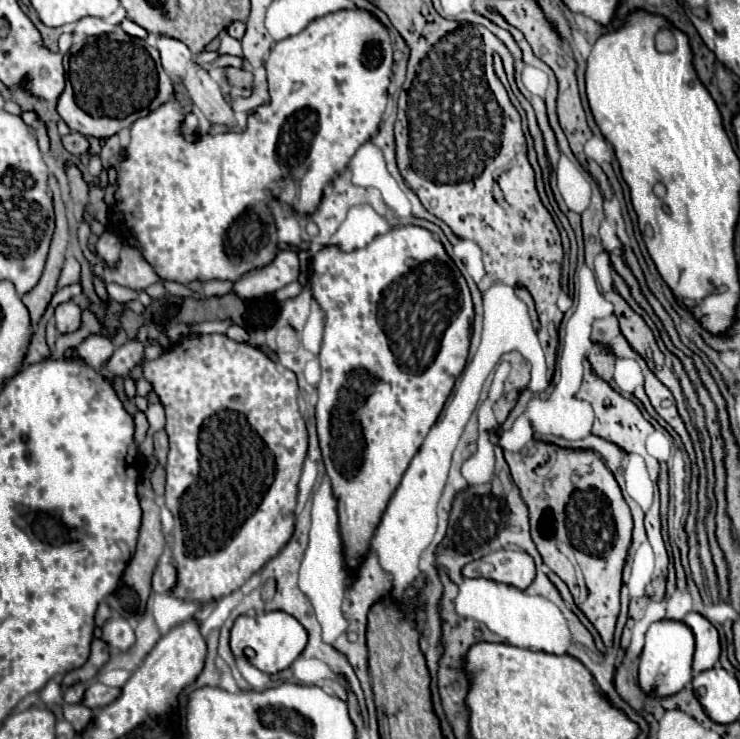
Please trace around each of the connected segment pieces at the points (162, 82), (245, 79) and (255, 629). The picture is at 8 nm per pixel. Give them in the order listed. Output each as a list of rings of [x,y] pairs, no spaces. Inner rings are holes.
[[[157,70],[157,96],[153,98],[153,106],[151,106],[151,110],[153,108],[157,108],[159,104],[163,104],[165,100],[169,100],[172,98],[174,94],[173,84],[170,77],[166,74],[165,71]]]
[[[227,68],[225,76],[231,82],[231,86],[239,86],[239,88],[249,88],[253,82],[253,76],[249,72],[237,70],[237,68]]]
[[[281,610],[277,612],[265,612],[259,616],[239,616],[231,628],[231,652],[235,658],[243,654],[245,648],[255,650],[255,658],[251,664],[259,668],[265,674],[277,674],[285,668],[289,668],[297,656],[307,646],[307,630],[291,616]]]

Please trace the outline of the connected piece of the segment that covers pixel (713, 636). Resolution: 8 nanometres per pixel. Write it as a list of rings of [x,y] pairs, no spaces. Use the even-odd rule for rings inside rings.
[[[689,612],[683,622],[691,628],[693,636],[695,636],[695,656],[693,656],[693,672],[705,672],[709,668],[715,666],[715,662],[719,660],[721,654],[721,646],[719,646],[719,634],[715,630],[715,626],[703,618],[697,612]]]

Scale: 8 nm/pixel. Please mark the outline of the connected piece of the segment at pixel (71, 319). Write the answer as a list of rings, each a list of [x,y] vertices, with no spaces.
[[[73,302],[59,304],[55,308],[55,320],[57,320],[57,332],[59,334],[75,332],[81,326],[81,310]]]

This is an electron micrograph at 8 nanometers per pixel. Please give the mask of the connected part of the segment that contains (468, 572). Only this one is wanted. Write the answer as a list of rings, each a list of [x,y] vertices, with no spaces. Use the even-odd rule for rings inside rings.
[[[497,550],[463,568],[465,578],[487,578],[525,590],[535,578],[535,564],[529,554],[521,550]]]

